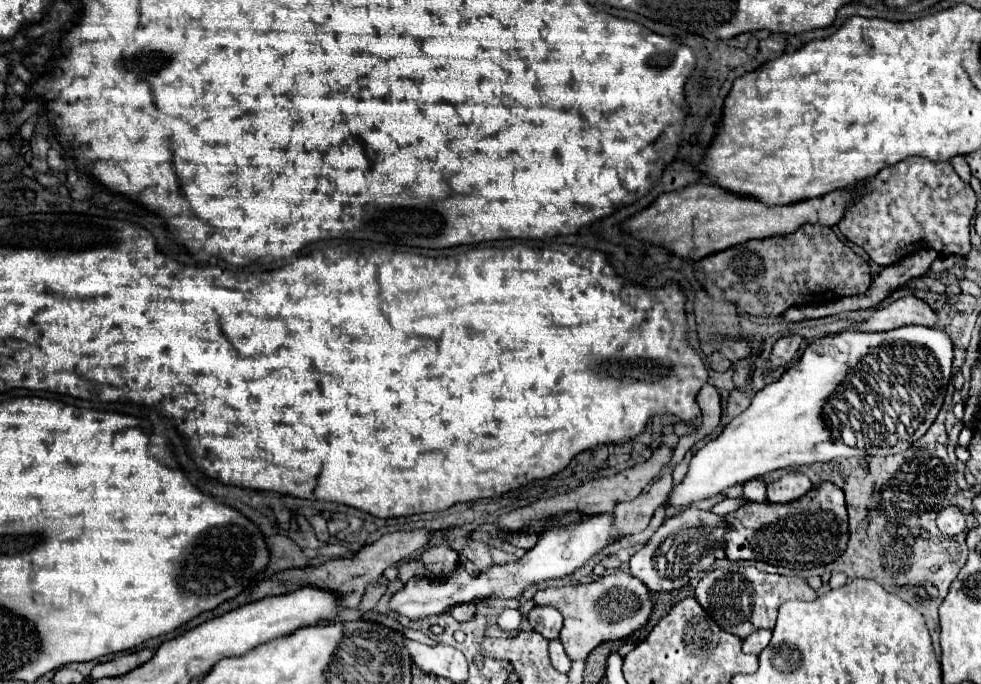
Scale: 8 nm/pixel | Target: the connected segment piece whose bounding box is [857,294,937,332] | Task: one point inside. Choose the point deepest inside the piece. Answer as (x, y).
(909, 310)

